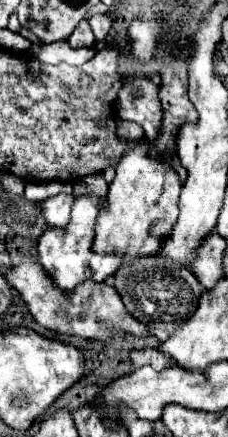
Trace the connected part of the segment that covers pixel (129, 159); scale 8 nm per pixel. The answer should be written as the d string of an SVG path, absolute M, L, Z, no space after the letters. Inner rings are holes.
M146 142L128 150L116 166L116 178L108 186L106 206L100 208L100 214L96 218L96 236L94 236L92 250L98 254L116 254L122 260L138 260L144 256L154 256L156 250L160 248L162 236L166 236L172 230L178 218L178 194L180 194L180 180L170 168L170 162L162 164L162 160L148 158ZM150 226L154 226L156 230L152 232Z

